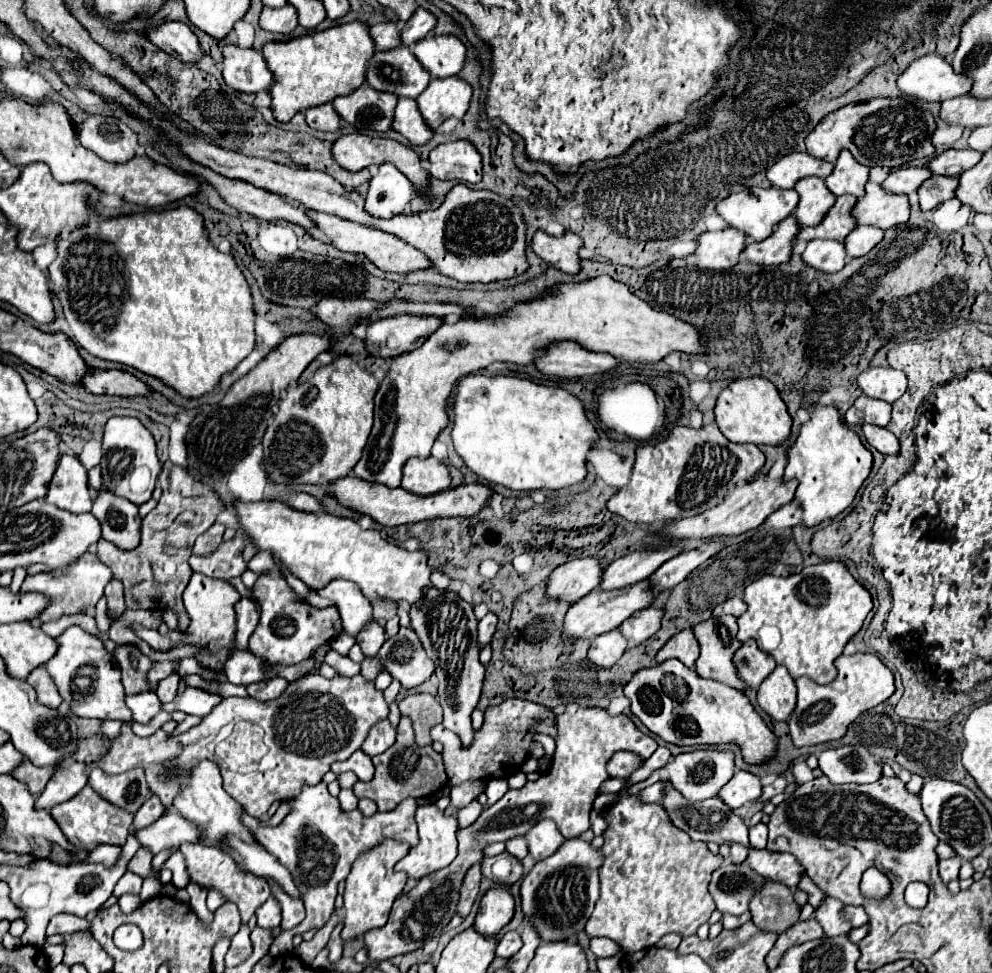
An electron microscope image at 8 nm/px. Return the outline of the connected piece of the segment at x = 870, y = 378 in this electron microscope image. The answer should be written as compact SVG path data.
M868 368L858 376L858 386L868 398L894 404L906 392L906 376L894 368Z

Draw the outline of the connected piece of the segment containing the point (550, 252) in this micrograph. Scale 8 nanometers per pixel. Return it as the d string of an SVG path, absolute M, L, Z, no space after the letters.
M538 230L532 240L534 252L550 266L566 272L566 274L578 274L580 272L580 256L578 250L582 248L582 238L566 232L562 238L548 236L546 232Z

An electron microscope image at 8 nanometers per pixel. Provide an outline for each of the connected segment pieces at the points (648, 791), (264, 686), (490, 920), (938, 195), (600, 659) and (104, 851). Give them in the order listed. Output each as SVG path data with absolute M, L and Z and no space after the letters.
M656 782L656 784L652 784L652 786L648 786L648 788L642 790L640 802L644 802L644 804L648 804L648 802L658 802L660 796L662 796L662 792L664 792L664 782Z
M272 678L268 682L258 682L258 684L250 684L246 686L246 692L250 698L260 700L260 702L268 702L278 698L284 690L288 688L288 682L284 678Z
M490 888L480 902L474 928L486 936L496 936L514 916L514 896L508 888Z
M932 176L926 180L918 194L920 194L920 208L922 210L932 210L938 204L950 200L958 188L958 178L948 178L948 176Z
M610 630L602 636L598 636L590 650L588 650L588 660L596 666L602 668L610 668L612 664L616 664L616 660L620 660L620 656L626 650L626 638L620 634L620 630Z
M100 844L100 848L92 850L92 856L88 856L86 862L102 862L102 864L108 864L112 866L120 856L120 846L112 848L110 844Z

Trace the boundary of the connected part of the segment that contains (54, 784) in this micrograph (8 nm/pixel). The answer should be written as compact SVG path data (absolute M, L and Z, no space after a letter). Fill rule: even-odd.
M66 762L50 778L48 786L44 788L44 792L36 800L36 808L50 810L52 806L74 798L86 786L86 782L88 782L86 766L80 762Z

